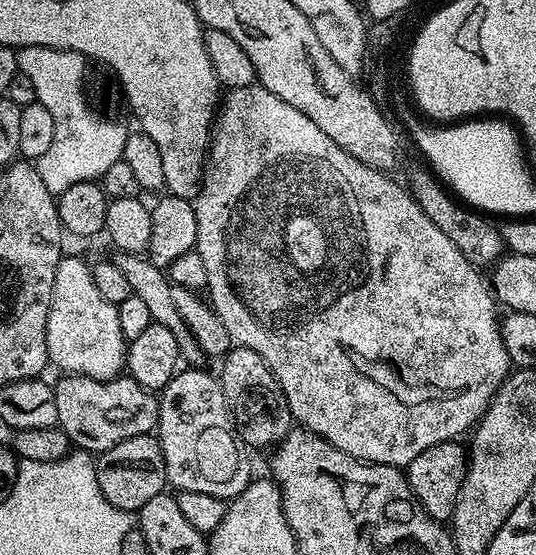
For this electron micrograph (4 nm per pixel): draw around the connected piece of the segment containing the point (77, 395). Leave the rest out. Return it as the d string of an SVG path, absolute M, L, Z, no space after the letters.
M64 374L59 378L54 384L54 403L58 405L56 423L77 449L101 454L128 438L157 431L160 422L157 393L138 386L132 376L121 374L113 380L95 380Z

